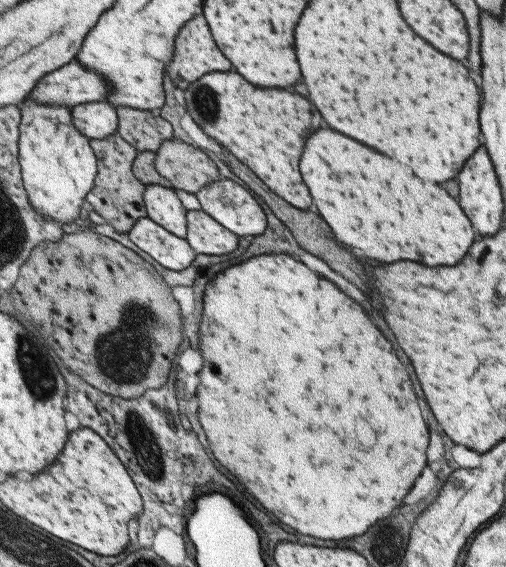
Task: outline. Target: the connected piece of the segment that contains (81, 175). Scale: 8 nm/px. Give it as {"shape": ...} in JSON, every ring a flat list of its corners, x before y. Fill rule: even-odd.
{"shape":[[25,99,21,109,20,163,24,186,33,206,61,223,73,222,85,216,81,208,89,192,96,187,100,173,99,161,89,137,81,133,73,122,71,106,39,104]]}

